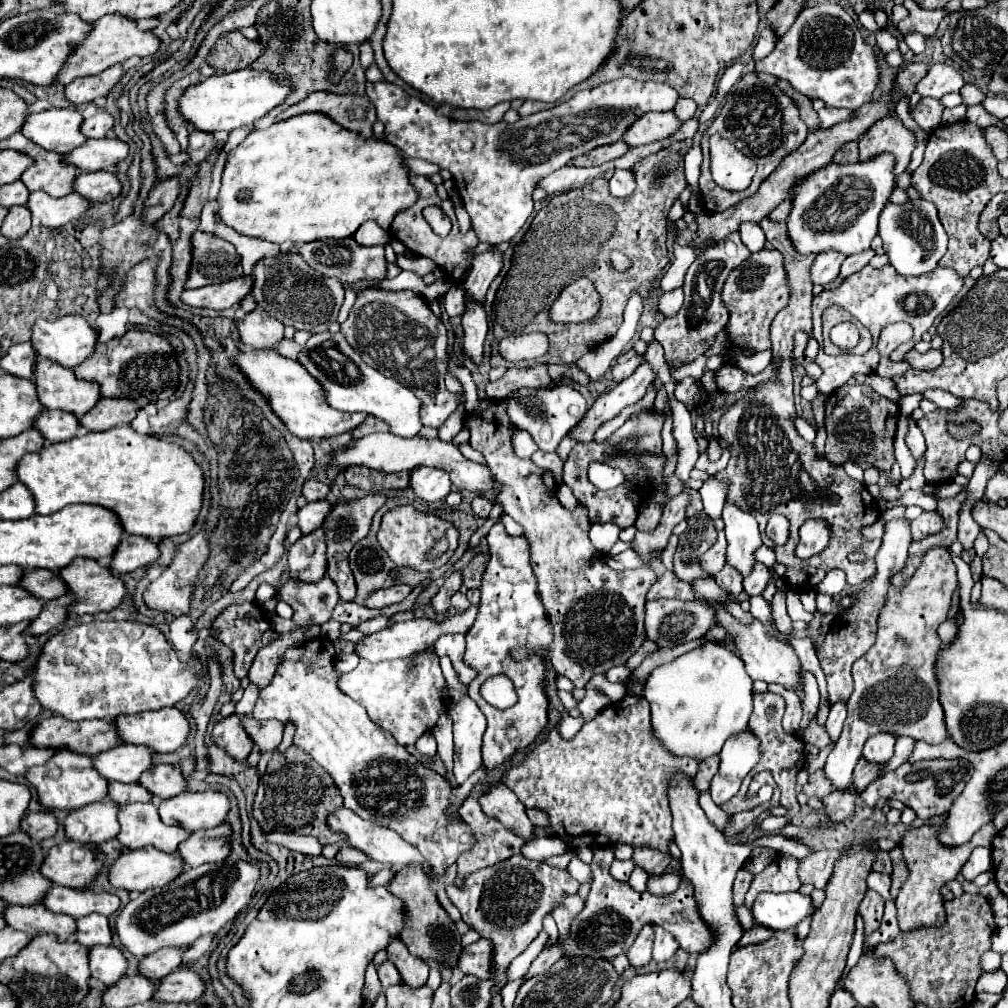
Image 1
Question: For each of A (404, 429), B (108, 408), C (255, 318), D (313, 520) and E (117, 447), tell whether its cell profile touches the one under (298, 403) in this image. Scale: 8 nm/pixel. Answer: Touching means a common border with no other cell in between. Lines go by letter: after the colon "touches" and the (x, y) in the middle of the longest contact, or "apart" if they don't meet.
A: touches (325, 392)
B: apart
C: touches (261, 349)
D: apart
E: apart

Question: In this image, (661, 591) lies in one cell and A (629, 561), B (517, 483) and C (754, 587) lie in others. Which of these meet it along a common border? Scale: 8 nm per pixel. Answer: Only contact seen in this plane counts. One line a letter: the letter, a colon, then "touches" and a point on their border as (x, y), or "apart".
A: apart
B: touches (649, 588)
C: apart

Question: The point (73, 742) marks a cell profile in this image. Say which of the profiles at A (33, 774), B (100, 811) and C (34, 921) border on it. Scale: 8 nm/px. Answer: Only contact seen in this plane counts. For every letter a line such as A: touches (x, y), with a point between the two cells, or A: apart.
A: touches (74, 752)
B: apart
C: apart

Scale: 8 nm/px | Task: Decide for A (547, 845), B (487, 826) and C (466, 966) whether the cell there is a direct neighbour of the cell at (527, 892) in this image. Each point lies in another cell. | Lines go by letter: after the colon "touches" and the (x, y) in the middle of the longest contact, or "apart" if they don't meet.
A: touches (530, 859)
B: touches (481, 869)
C: touches (490, 955)

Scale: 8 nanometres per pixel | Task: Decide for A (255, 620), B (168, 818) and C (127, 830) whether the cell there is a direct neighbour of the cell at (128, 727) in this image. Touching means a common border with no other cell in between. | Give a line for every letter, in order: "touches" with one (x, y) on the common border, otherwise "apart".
A: apart
B: apart
C: apart

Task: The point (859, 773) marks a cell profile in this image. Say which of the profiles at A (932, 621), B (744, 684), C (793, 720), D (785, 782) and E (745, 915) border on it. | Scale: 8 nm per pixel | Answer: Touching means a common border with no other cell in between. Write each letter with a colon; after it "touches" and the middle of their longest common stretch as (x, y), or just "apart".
A: touches (852, 771)
B: apart
C: apart
D: apart
E: apart

